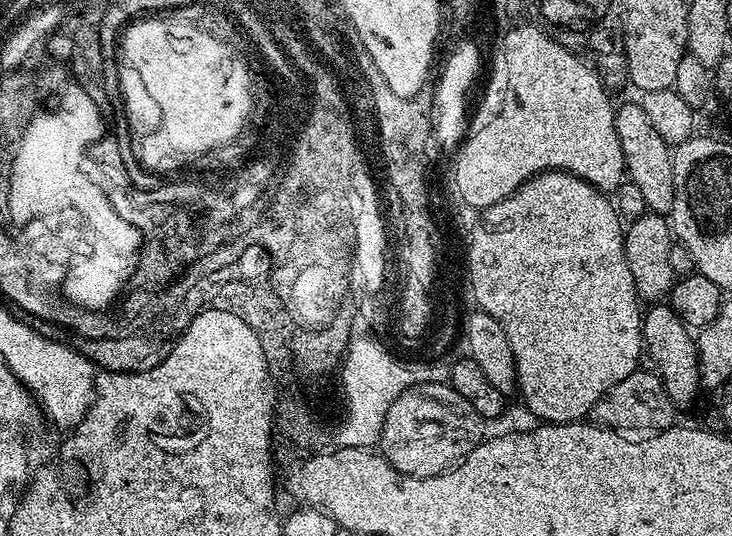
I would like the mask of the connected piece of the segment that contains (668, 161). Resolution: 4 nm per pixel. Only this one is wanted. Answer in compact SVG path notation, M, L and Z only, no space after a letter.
M639 103L619 105L616 108L614 126L618 130L618 142L622 146L627 179L642 192L647 211L671 213L674 206L673 149L658 134L658 130L654 130L650 118L646 118L646 110Z

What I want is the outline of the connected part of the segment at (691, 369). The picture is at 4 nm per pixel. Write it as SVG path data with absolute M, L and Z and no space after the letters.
M656 302L649 308L652 309L649 312L647 309L642 316L642 331L644 333L646 354L654 360L655 373L659 376L660 381L664 383L664 389L672 405L677 409L684 408L695 398L696 391L701 391L702 388L700 383L700 363L696 357L696 341L688 325L682 323L678 318L678 314L673 310L671 303Z

